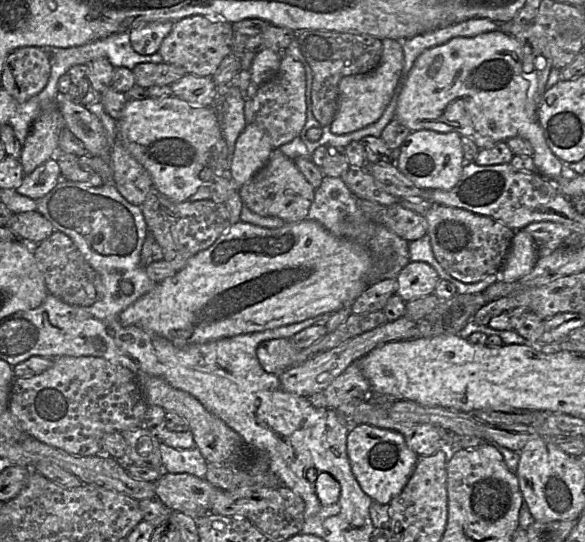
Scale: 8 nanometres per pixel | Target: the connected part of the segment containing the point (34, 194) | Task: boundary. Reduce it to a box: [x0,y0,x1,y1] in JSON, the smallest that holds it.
[16,157,62,200]

